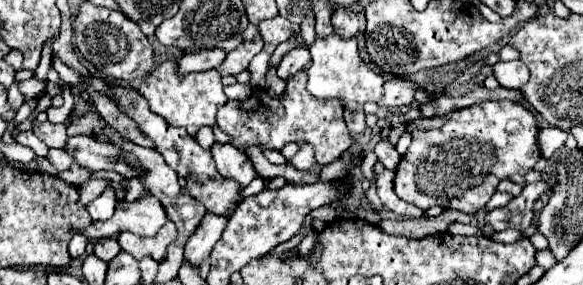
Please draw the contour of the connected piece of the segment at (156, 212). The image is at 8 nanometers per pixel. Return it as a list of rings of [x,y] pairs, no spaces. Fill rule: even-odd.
[[[146,196],[136,202],[118,202],[116,212],[106,222],[92,222],[88,228],[80,230],[86,238],[110,238],[118,236],[118,232],[132,232],[138,236],[154,236],[160,226],[166,222],[166,212],[154,196]]]

